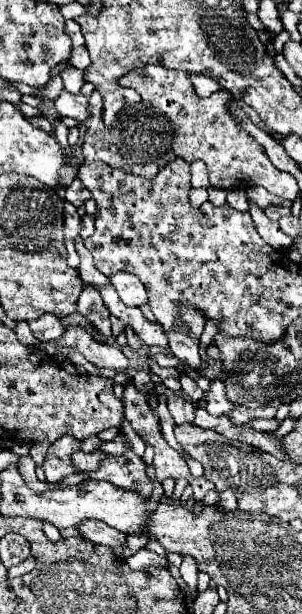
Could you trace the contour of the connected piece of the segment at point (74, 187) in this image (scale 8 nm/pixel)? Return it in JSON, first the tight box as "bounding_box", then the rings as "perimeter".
{"bounding_box":[64,180,90,206],"perimeter":[[[74,180],[74,182],[66,188],[64,198],[66,198],[66,200],[70,200],[74,206],[82,206],[82,204],[84,204],[84,200],[88,200],[88,198],[90,198],[90,192],[88,192],[88,188],[86,188],[80,180]]]}

